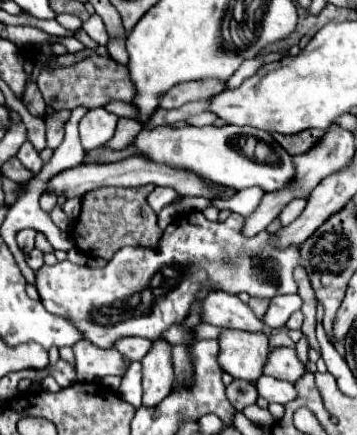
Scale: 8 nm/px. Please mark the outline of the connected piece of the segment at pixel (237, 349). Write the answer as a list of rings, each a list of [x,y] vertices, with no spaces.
[[[223,330],[217,340],[217,360],[223,372],[239,380],[257,380],[263,374],[263,364],[269,352],[267,336],[239,330]]]

